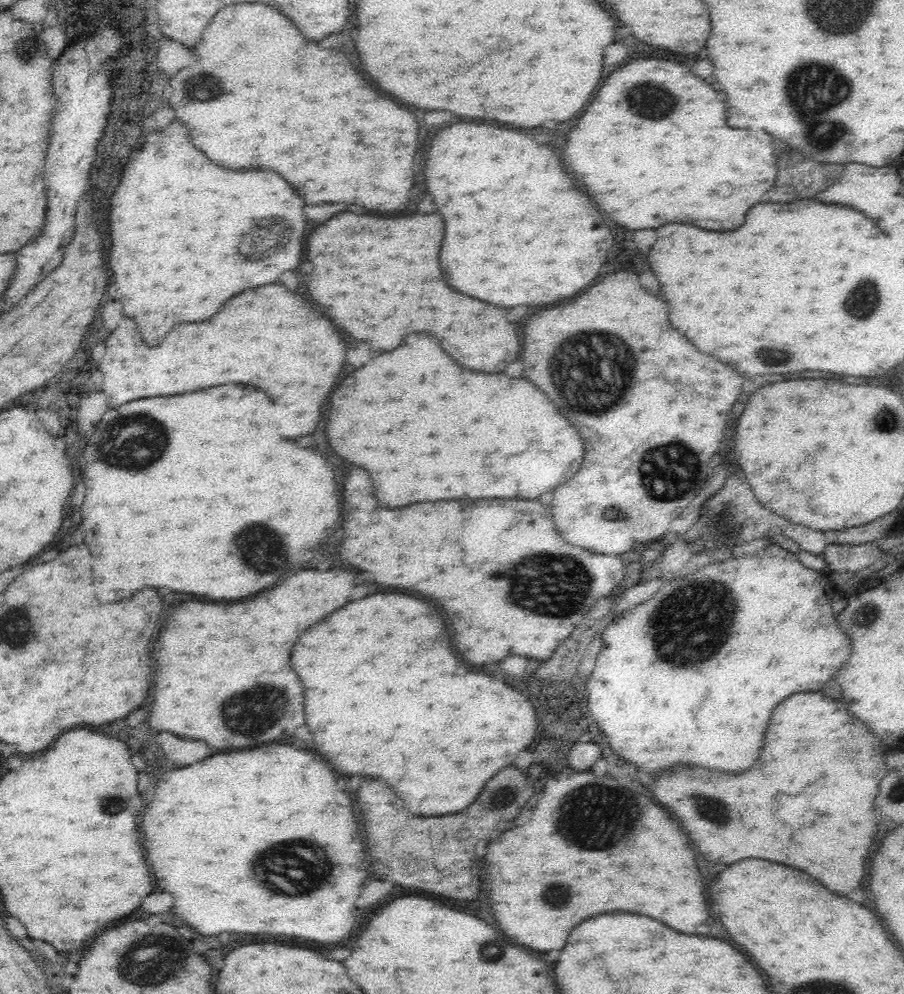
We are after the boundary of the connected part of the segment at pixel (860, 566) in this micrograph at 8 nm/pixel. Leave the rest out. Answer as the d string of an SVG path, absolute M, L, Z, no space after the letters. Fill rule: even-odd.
M876 541L861 545L842 545L832 543L824 548L821 556L826 563L826 573L857 573L880 560L884 552Z

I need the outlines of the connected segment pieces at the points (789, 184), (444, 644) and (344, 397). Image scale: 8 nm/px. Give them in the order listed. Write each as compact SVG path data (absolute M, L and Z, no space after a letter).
M794 154L780 156L782 160L786 158L786 164L782 160L778 160L778 180L764 194L762 202L794 202L798 198L800 200L814 198L820 190L834 184L838 176L844 172L843 164L819 163L804 160L802 156L798 162L798 158L790 160L788 156L794 156Z
M370 594L366 598L348 602L340 610L326 616L322 622L314 624L306 632L300 634L298 642L292 650L292 668L296 670L298 678L304 684L304 698L306 698L306 724L314 736L318 752L342 774L366 774L366 776L380 776L386 780L394 790L402 792L402 800L406 808L416 816L440 816L440 814L454 814L464 810L468 804L476 800L480 788L490 780L500 768L512 764L516 754L526 748L536 734L536 710L530 700L526 700L520 692L512 692L504 682L494 680L492 676L480 672L460 672L462 664L456 662L450 648L448 632L442 624L438 610L418 598L408 594Z
M418 332L418 334L406 336L404 344L400 344L400 348L396 348L392 352L384 352L384 354L368 360L368 364L364 364L362 368L354 370L348 378L344 378L336 386L332 396L330 396L332 402L330 402L330 416L328 416L328 424L326 424L328 426L326 428L328 442L346 462L358 464L358 466L362 466L362 468L366 468L370 472L370 476L374 480L374 490L376 490L376 498L378 498L380 506L396 508L396 506L408 506L412 502L436 502L436 500L458 500L458 498L472 498L472 500L478 500L478 498L530 500L530 498L538 498L544 492L554 490L556 486L564 484L566 480L570 480L578 472L578 468L582 464L582 458L584 458L584 446L582 446L580 434L558 412L558 408L550 402L550 398L544 392L540 392L526 378L508 378L506 374L482 374L482 372L466 370L466 368L458 366L440 348L440 344L434 342L434 340L436 338L426 334L426 332Z

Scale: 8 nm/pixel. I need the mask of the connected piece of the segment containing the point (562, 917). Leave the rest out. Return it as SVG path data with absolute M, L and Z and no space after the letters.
M569 766L564 768L546 781L542 802L534 808L532 820L504 832L500 840L488 844L484 868L492 886L492 914L498 928L508 934L514 944L524 944L538 952L560 950L574 926L590 916L612 910L650 916L682 934L694 934L696 926L706 922L708 904L702 876L678 822L650 798L612 786L616 782L608 778L612 777L595 776L591 770L578 772Z

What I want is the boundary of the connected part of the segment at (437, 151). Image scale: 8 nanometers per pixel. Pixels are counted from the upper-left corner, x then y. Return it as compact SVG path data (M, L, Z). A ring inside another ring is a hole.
M460 122L460 124L452 124L452 126L442 128L432 138L432 144L430 144L430 150L426 156L426 164L424 164L424 176L426 176L428 192L432 194L432 198L436 202L436 210L444 216L444 224L446 224L446 234L444 234L442 250L440 250L440 264L442 264L444 278L446 278L448 286L452 286L454 290L458 290L466 296L490 302L494 306L504 306L504 308L516 308L522 304L524 306L554 304L558 300L576 296L580 290L588 288L594 282L594 278L600 274L600 266L606 260L608 248L614 244L612 234L602 220L602 214L590 204L590 200L586 200L586 196L582 196L578 192L572 178L562 170L560 162L556 162L554 150L550 150L548 146L534 144L526 134L520 134L516 130L494 128L494 126L472 124L472 122Z

